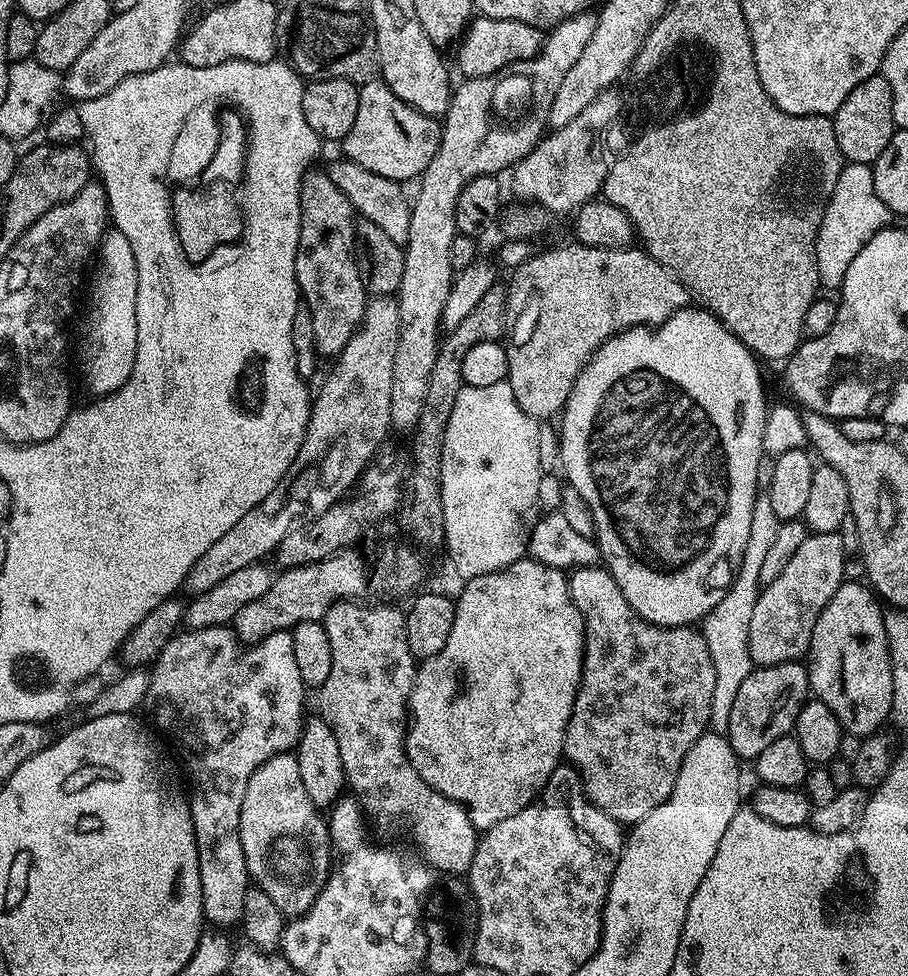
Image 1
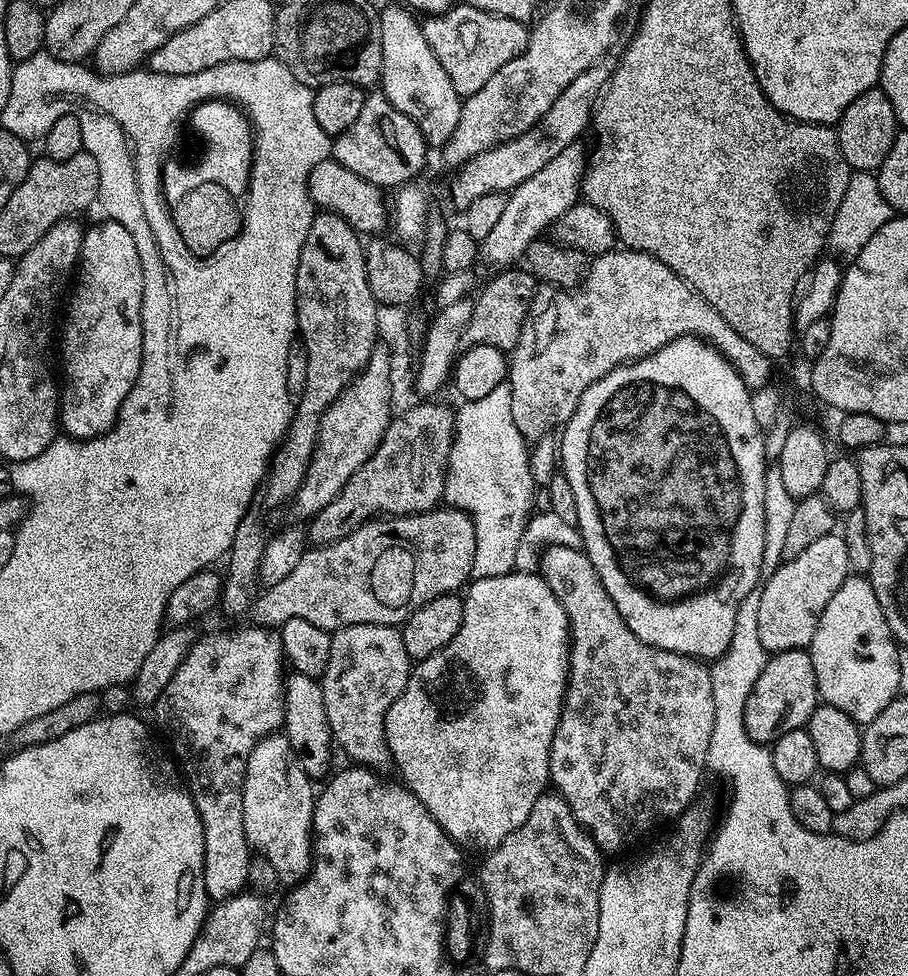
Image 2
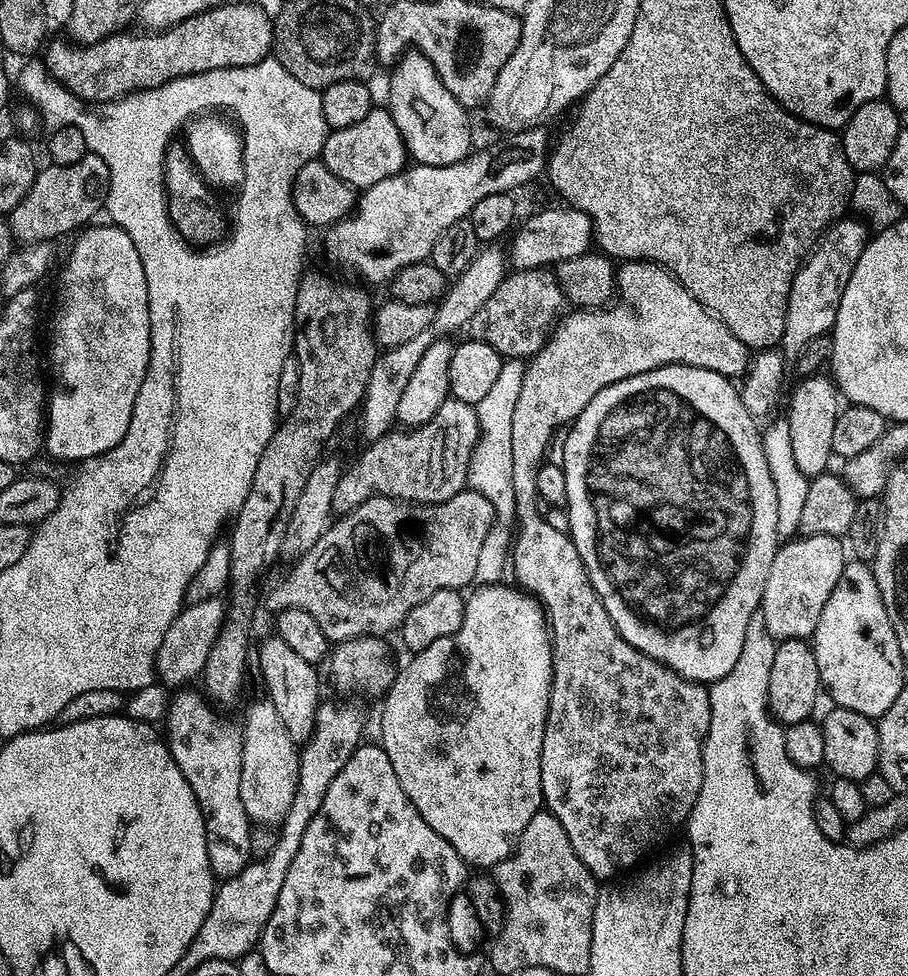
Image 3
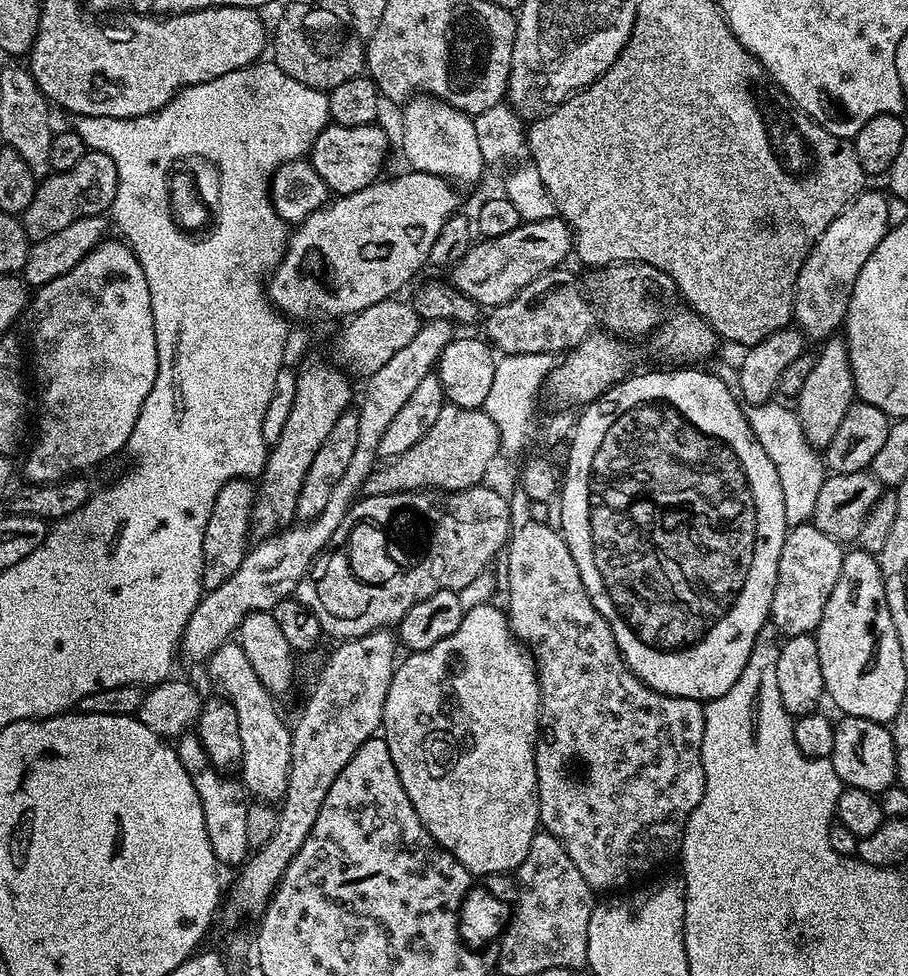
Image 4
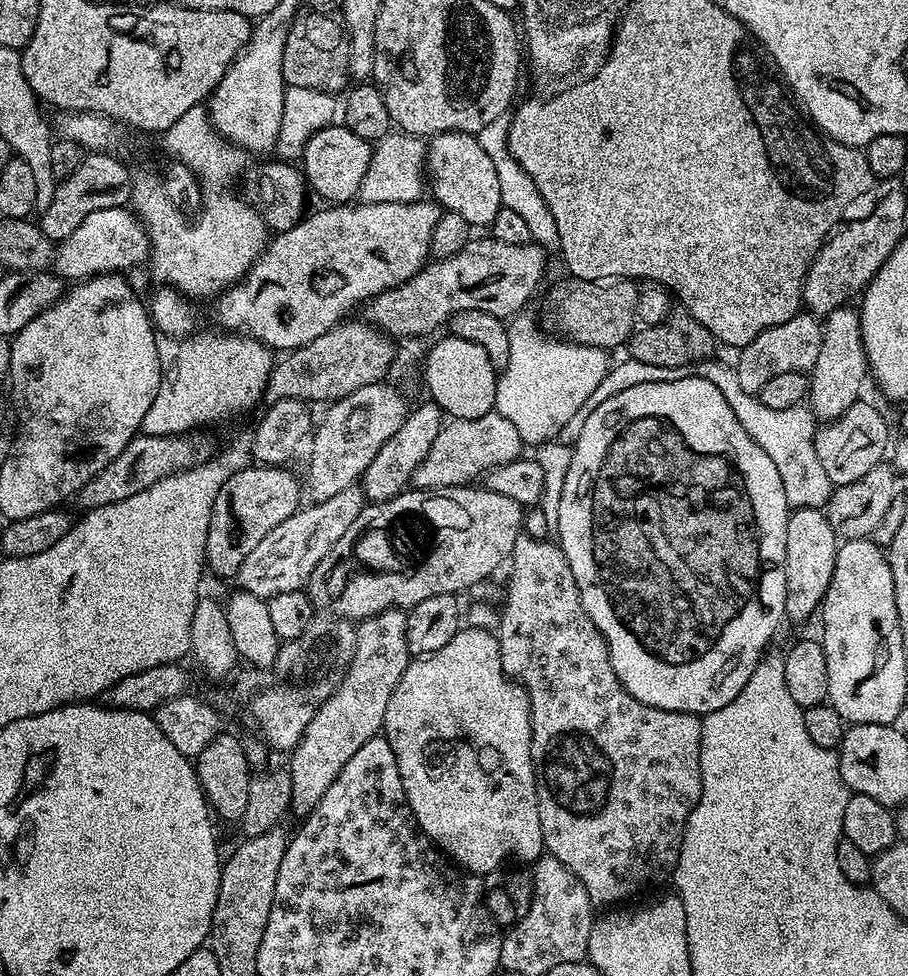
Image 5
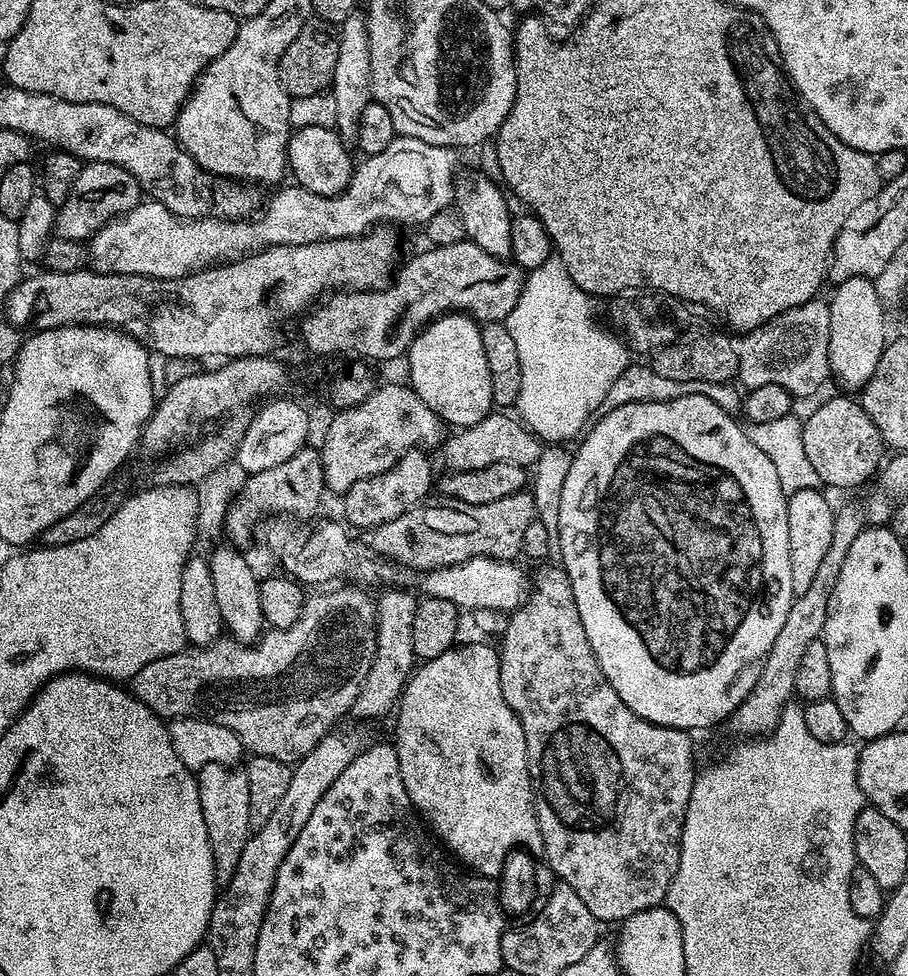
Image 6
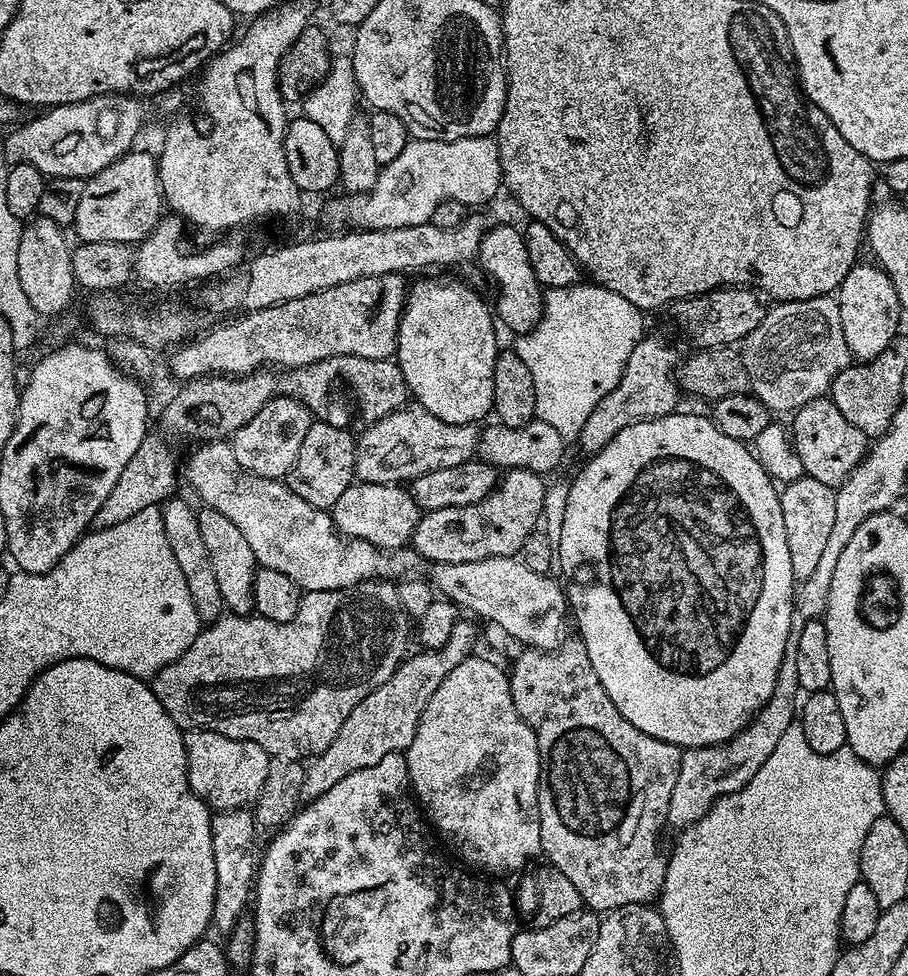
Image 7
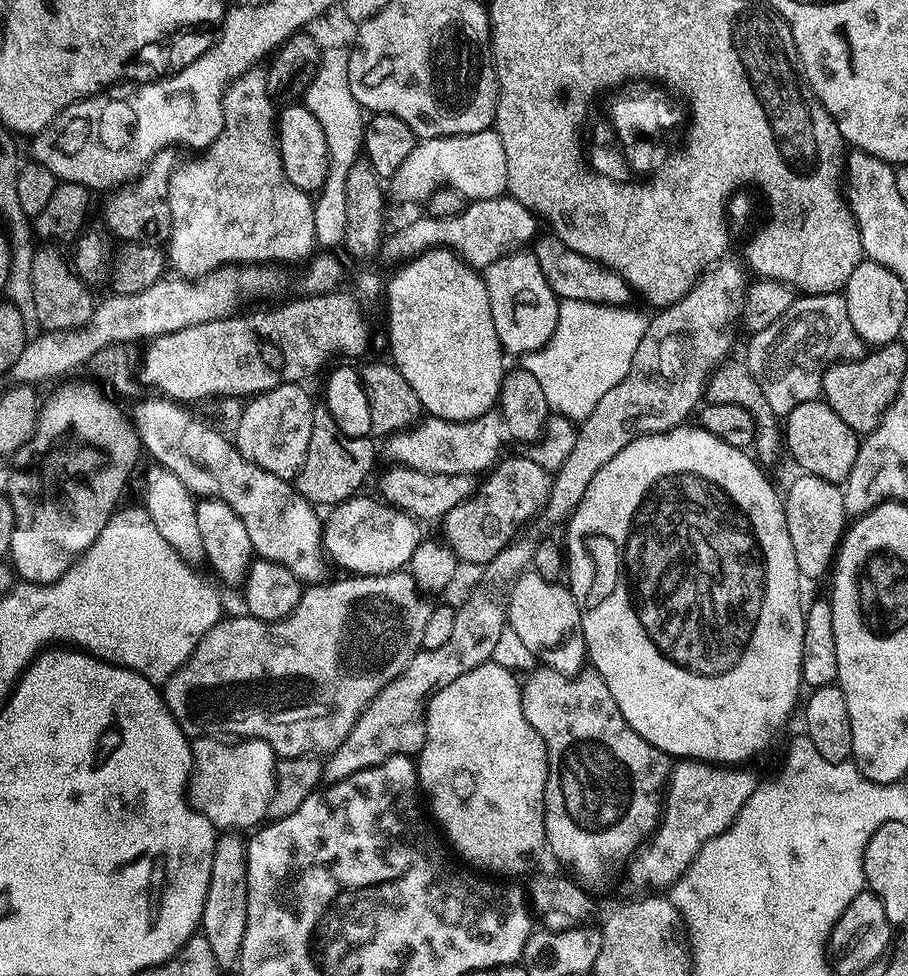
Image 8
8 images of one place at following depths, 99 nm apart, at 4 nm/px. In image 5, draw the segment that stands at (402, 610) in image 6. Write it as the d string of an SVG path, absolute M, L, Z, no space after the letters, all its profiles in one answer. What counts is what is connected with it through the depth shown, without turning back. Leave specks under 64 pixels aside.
M388 608L379 612L377 616L371 616L369 620L359 621L356 628L356 651L352 653L352 660L344 672L339 686L334 690L330 698L310 718L310 726L302 734L302 738L296 743L290 753L292 761L286 764L286 770L290 774L292 783L291 811L297 812L300 818L307 818L316 809L318 802L322 802L322 794L330 790L330 786L342 774L342 766L354 758L354 753L361 746L366 746L370 738L381 735L384 719L386 718L386 706L390 706L390 694L394 694L394 686L402 678L410 657L406 646L406 615L399 608Z

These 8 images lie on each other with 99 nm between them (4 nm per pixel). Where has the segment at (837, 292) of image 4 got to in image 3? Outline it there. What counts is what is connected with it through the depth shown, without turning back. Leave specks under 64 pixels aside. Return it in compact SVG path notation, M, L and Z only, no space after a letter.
M850 217L837 220L821 236L803 267L795 275L794 282L791 283L784 334L780 343L780 351L787 363L795 363L807 342L827 335L836 324L841 296L870 238L869 233L866 234L867 225L861 219L854 220Z

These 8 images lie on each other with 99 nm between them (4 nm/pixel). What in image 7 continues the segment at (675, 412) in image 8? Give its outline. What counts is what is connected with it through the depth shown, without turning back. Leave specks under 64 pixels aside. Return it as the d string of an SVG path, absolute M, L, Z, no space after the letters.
M645 334L634 346L618 386L610 390L610 394L606 394L606 398L602 398L598 406L594 406L594 414L586 418L586 426L582 426L578 443L588 454L595 454L602 451L618 433L626 430L626 426L639 420L668 416L677 411L679 404L676 403L682 397L677 383L677 369L675 350L662 337Z

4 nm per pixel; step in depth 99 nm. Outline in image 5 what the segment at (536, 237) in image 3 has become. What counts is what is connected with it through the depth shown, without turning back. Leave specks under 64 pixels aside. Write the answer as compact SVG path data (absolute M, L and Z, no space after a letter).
M473 238L458 254L425 263L399 288L372 297L367 319L389 337L397 338L424 336L439 324L447 325L448 319L462 310L486 310L486 314L509 318L527 306L543 276L544 252L535 242L511 244Z

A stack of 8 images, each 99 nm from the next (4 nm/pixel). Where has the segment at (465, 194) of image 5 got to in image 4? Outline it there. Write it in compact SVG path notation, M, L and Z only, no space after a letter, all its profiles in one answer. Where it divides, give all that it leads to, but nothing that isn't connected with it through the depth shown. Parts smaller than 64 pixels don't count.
M427 94L413 95L403 108L404 156L415 171L441 176L457 185L472 184L483 174L486 161L478 144L474 119L467 112L459 112L445 100Z

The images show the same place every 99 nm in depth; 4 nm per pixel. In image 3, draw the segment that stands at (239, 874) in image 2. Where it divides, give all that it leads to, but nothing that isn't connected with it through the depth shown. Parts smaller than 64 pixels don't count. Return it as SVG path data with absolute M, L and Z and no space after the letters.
M188 690L177 691L168 701L166 743L174 762L178 762L178 770L190 782L190 790L194 790L194 798L204 815L206 850L213 877L237 876L253 859L250 846L253 825L240 797L244 730L239 723L219 720L203 691L184 691Z

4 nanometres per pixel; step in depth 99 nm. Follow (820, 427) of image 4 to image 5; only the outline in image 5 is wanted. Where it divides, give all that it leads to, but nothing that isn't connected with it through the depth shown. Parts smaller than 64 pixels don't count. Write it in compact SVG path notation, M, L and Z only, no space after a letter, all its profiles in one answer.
M843 306L822 320L822 346L818 350L818 362L814 362L810 373L807 403L817 421L827 422L836 420L850 406L854 406L861 399L860 391L864 388L864 376L869 375L868 359L862 342L860 329L860 314L855 307Z

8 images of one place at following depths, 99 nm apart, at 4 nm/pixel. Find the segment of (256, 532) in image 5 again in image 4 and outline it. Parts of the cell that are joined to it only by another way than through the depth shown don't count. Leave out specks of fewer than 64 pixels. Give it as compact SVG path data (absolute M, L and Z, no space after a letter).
M244 478L232 480L222 486L222 490L218 490L218 498L214 498L214 510L210 510L202 538L202 584L205 589L222 586L222 582L226 582L239 570L249 551L248 521L252 518L252 504L256 500L257 489L248 484L251 483Z

